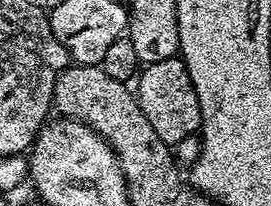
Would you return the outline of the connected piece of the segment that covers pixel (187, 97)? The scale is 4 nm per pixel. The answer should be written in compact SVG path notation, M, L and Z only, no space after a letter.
M177 56L147 63L135 79L134 93L136 103L142 108L142 116L150 120L154 132L158 132L166 145L176 148L182 140L199 131L200 105L183 58Z

